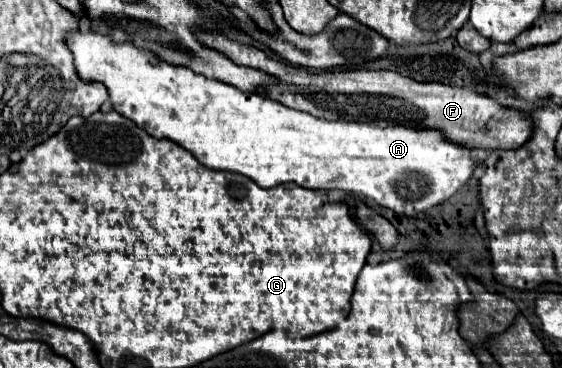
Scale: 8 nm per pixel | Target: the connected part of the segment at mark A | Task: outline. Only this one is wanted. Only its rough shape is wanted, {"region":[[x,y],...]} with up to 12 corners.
{"region":[[109,35],[81,79],[199,163],[417,215],[477,163],[439,131],[327,121]]}

